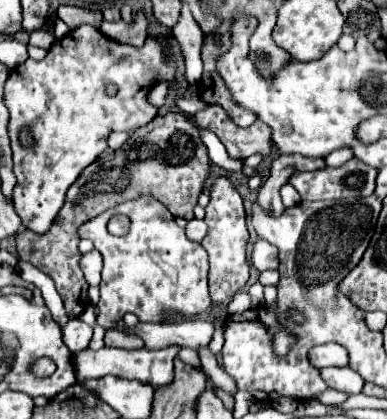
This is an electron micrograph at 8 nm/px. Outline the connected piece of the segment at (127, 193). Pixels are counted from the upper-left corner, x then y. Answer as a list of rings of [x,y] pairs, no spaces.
[[[210,106],[202,114],[194,116],[188,116],[184,112],[168,112],[164,116],[156,116],[150,124],[132,132],[132,136],[120,150],[104,152],[82,172],[82,176],[78,176],[78,182],[70,186],[66,202],[46,234],[34,234],[30,230],[24,230],[16,236],[20,260],[38,266],[54,280],[70,318],[78,318],[90,304],[88,282],[84,280],[84,274],[78,266],[78,226],[114,208],[116,204],[140,198],[144,194],[160,200],[172,212],[172,216],[192,220],[204,180],[210,174],[210,158],[204,142],[200,140],[200,130],[212,130],[228,150],[230,158],[244,160],[256,152],[268,156],[272,150],[272,134],[264,122],[256,120],[252,126],[240,128],[220,106]]]

